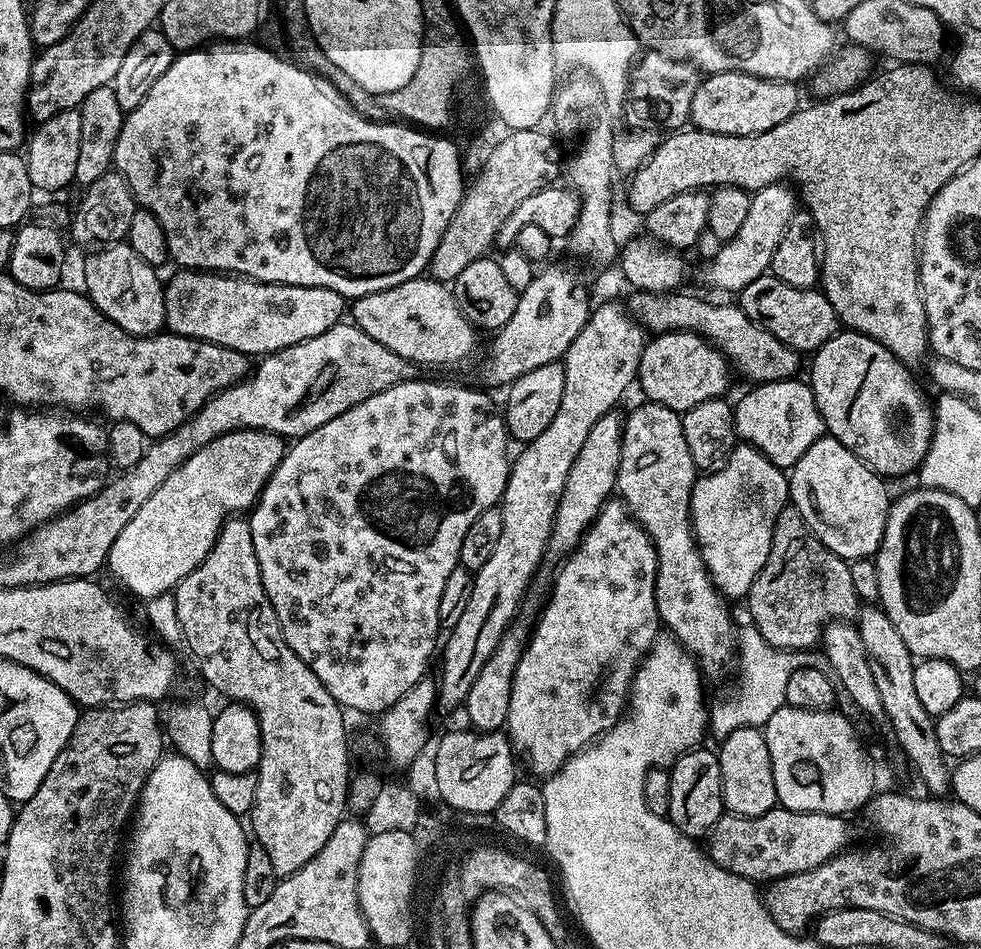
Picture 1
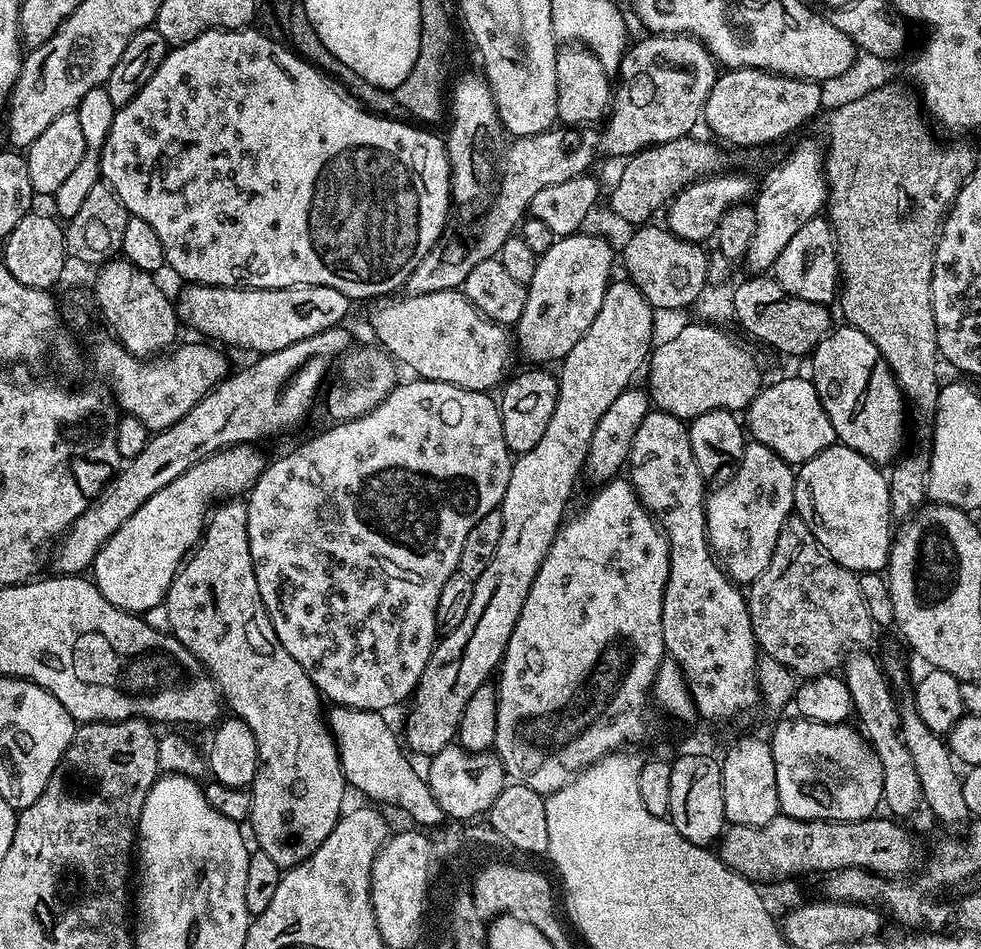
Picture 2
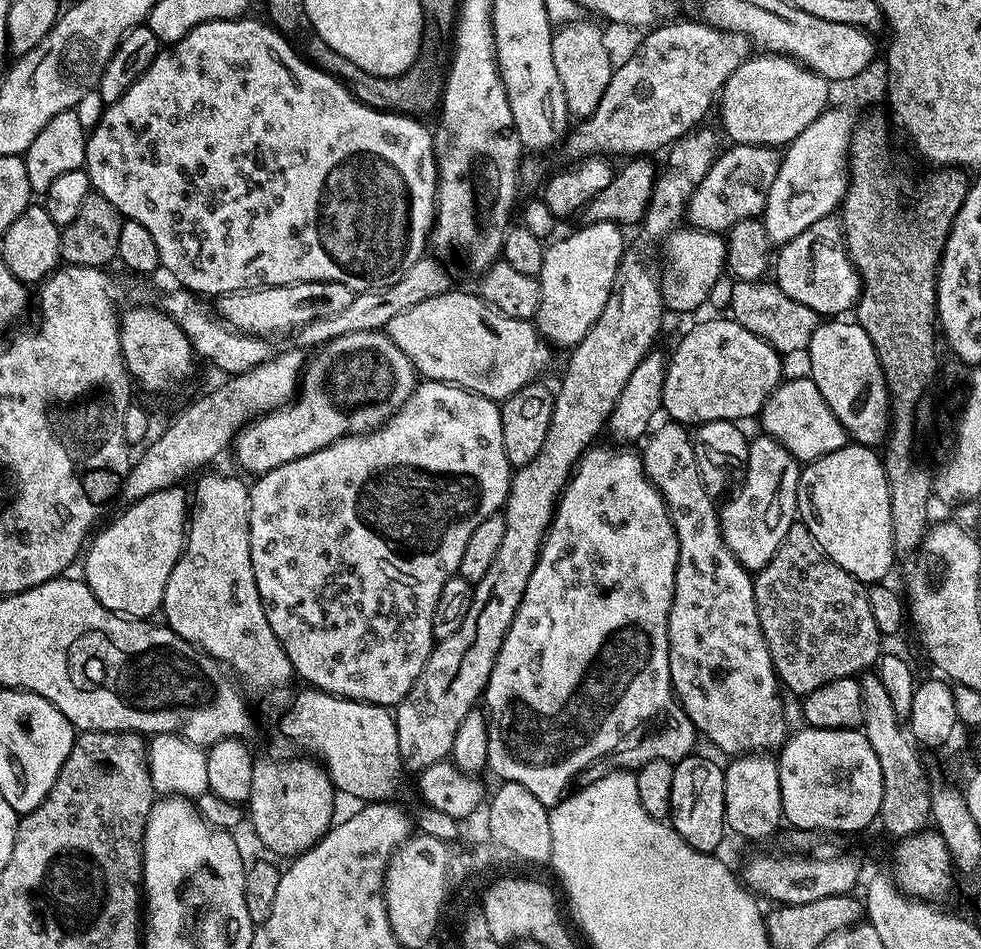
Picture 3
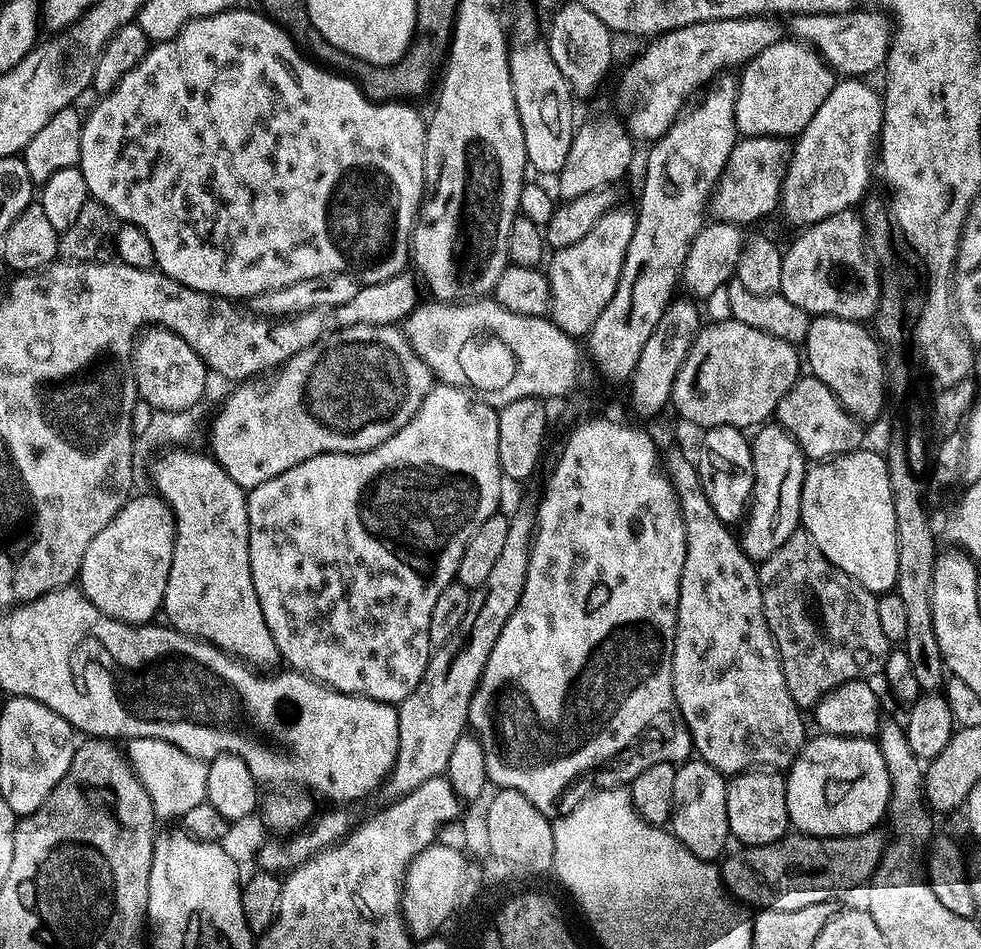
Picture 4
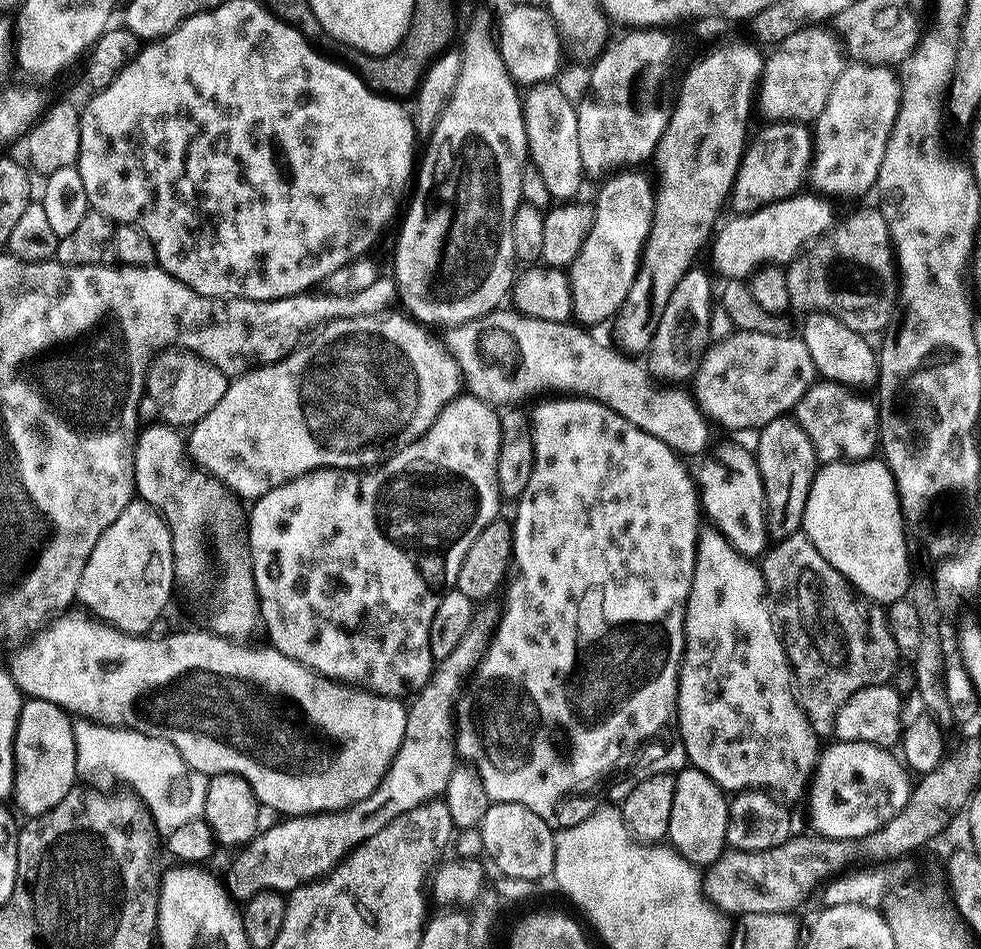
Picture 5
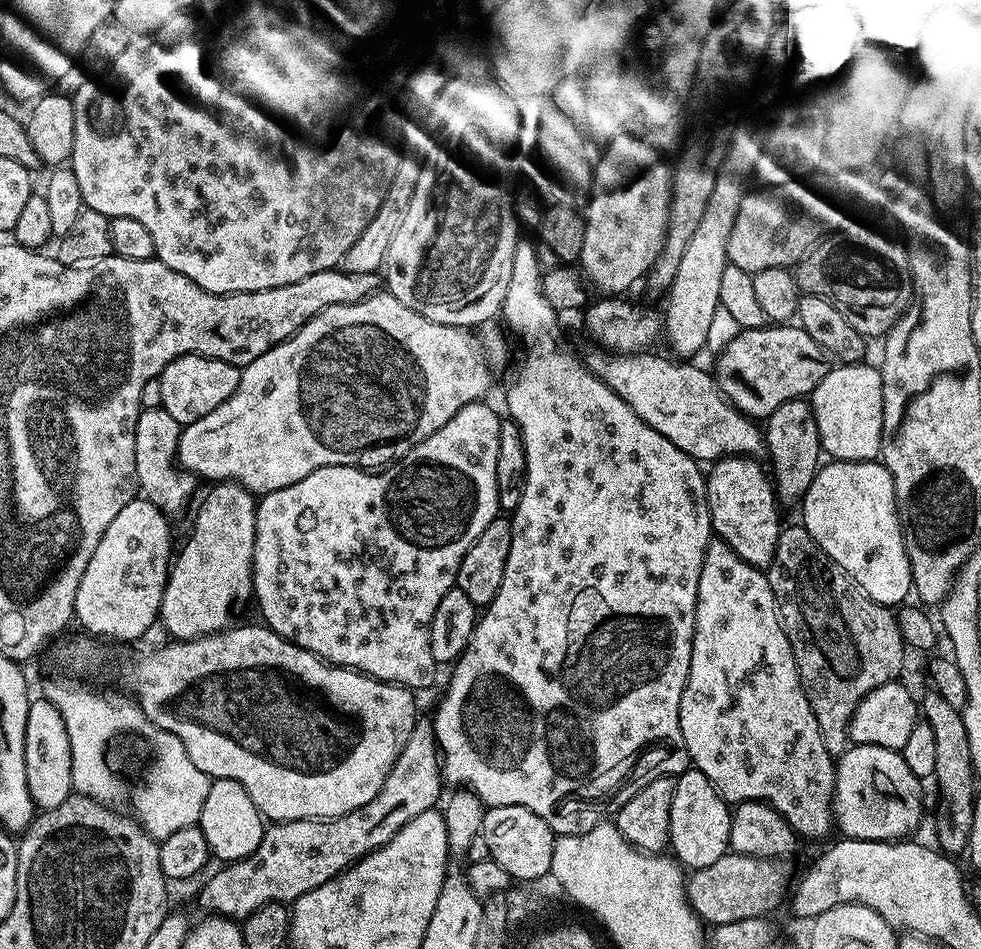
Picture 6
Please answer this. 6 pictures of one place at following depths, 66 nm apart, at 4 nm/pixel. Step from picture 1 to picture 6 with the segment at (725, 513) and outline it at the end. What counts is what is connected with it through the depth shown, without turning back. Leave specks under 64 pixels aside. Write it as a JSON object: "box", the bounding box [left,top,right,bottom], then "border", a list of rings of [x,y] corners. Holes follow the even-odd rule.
{"box":[762,398,822,504],"border":[[[804,398],[786,402],[778,406],[774,414],[767,416],[765,424],[768,425],[763,425],[762,435],[766,456],[772,459],[770,476],[774,481],[774,491],[783,503],[784,500],[788,504],[794,503],[795,500],[797,503],[806,494],[822,464],[822,449],[812,417],[812,405]]]}

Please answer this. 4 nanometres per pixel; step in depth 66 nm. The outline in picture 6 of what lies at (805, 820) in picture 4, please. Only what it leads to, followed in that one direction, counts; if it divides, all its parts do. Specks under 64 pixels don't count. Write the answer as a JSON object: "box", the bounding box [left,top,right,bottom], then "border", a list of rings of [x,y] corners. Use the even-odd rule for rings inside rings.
{"box":[832,744,924,842],"border":[[[852,744],[835,761],[836,789],[832,791],[832,811],[834,824],[839,835],[850,840],[878,840],[881,842],[899,842],[913,835],[912,831],[920,824],[920,815],[924,804],[920,801],[921,777],[906,766],[903,755],[895,748]]]}

